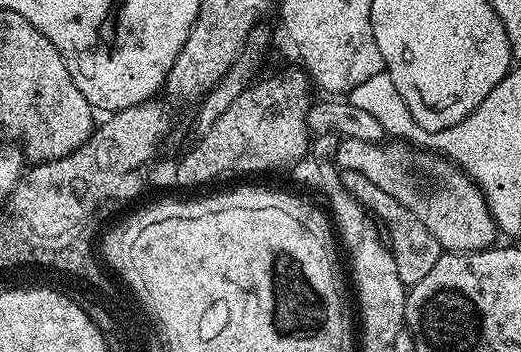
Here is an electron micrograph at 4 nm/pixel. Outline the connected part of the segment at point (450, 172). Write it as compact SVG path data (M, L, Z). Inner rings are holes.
M342 138L335 155L336 165L342 171L362 174L371 180L371 184L375 184L375 188L383 188L387 196L395 196L395 200L407 207L425 225L427 232L439 240L442 251L466 254L468 250L489 249L498 241L499 231L485 194L462 170L441 160L437 160L437 163L433 161L432 153L418 152L401 140L368 142ZM417 166L421 166L425 174L437 173L433 178L433 187L421 186L417 179Z

